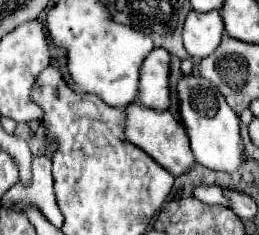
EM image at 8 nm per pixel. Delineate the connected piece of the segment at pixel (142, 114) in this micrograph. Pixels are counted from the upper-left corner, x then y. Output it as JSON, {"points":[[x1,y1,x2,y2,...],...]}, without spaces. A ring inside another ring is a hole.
{"points":[[130,103,124,111,126,111,126,139,132,145,146,151,156,163,160,163,164,169,168,169,174,177,186,173,192,167,194,155,190,151,186,131,182,127,182,123,172,117,172,113,148,109,138,103]]}

